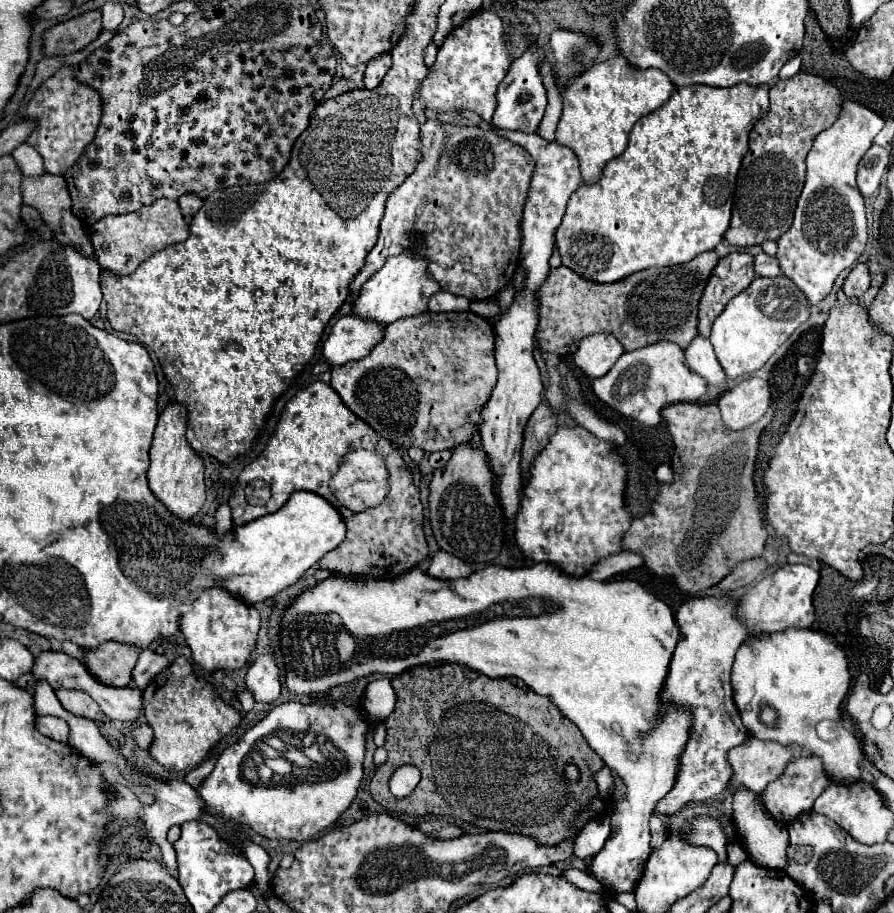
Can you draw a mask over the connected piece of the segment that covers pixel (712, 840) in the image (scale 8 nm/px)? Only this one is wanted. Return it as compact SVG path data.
M705 816L695 820L689 828L685 828L689 834L689 842L693 844L703 844L703 846L711 846L717 854L719 854L719 862L727 861L727 840L723 830L719 828L719 824L715 824L715 820L707 820Z

